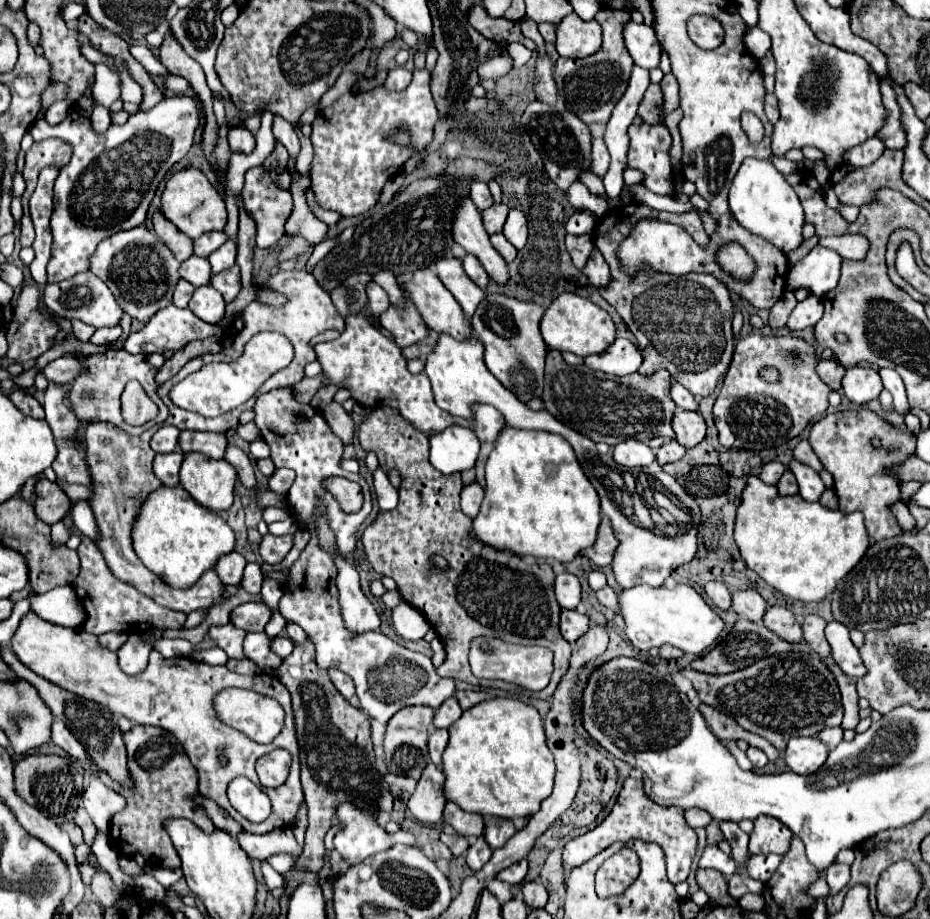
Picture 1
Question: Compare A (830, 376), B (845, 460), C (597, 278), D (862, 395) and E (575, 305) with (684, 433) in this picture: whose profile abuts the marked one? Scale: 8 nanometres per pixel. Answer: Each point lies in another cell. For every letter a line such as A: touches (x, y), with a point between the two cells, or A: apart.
A: apart
B: apart
C: apart
D: apart
E: apart

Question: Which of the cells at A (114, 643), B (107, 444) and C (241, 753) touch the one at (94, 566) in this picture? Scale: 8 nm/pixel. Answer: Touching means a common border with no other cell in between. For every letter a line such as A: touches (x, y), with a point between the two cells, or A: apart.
A: touches (112, 631)
B: touches (132, 585)
C: touches (89, 633)

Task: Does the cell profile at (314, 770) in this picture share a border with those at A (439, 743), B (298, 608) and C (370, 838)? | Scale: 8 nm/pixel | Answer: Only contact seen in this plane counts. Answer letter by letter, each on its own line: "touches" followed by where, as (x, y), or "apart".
A: apart
B: touches (315, 653)
C: touches (355, 805)

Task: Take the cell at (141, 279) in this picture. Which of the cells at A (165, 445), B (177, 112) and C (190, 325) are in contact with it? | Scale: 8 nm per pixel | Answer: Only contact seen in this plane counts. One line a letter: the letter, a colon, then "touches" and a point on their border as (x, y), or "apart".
A: apart
B: touches (108, 237)
C: touches (157, 311)

